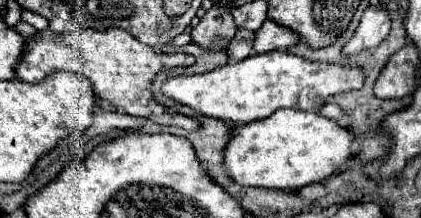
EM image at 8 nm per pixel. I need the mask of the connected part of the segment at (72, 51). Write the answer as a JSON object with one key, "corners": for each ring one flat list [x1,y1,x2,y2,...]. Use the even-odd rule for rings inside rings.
{"corners":[[108,29,108,31,76,31,70,35,46,35,46,31,38,33,36,37,28,39,26,51,22,55,22,61,18,63,16,77,20,81,28,83,40,83,48,75,56,71,72,71,86,75,98,97,110,101,116,109,136,115,136,117,146,117,152,113,150,101,154,99,152,93,152,81,154,77,164,71,164,69,174,69,174,67,190,67,194,65,194,57,186,53,158,53,152,47,146,47,138,39,134,39,126,31,118,29]]}

